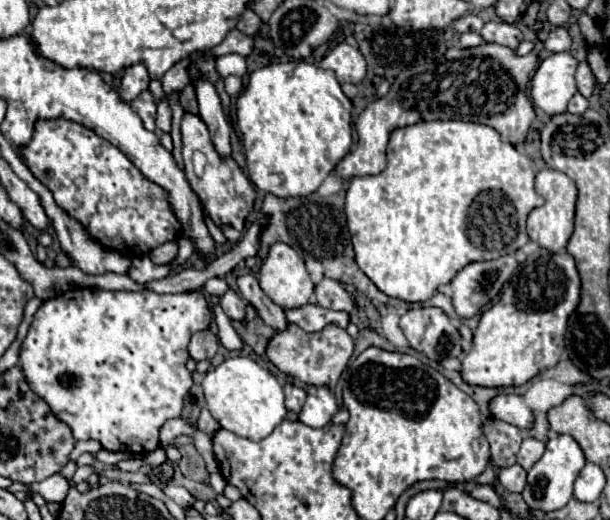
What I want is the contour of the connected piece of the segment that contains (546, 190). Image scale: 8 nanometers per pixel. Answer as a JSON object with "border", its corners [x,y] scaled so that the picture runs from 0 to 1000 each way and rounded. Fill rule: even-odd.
{"border":[[[890,323],[877,338],[877,369],[893,381],[893,392],[887,400],[874,400],[864,419],[864,450],[867,458],[900,481],[900,485],[916,485],[930,473],[936,450],[939,450],[939,423],[943,423],[943,392],[946,392],[946,362],[943,350],[926,338],[923,331]]]}

